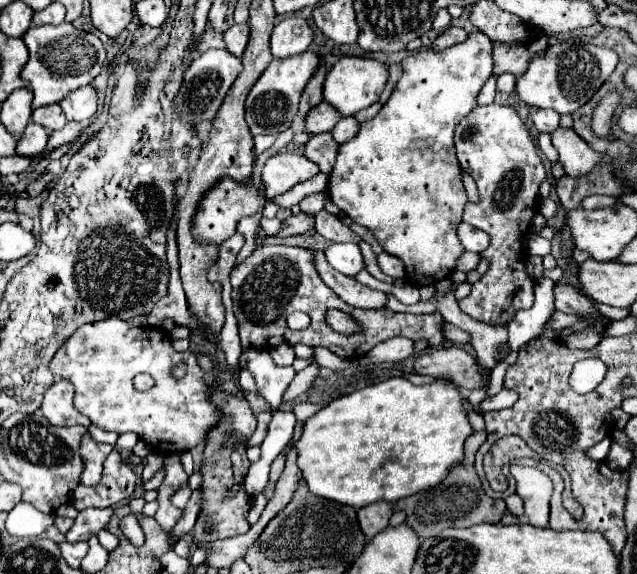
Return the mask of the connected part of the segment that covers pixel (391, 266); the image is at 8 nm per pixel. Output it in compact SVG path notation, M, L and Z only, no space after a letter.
M380 253L380 255L378 255L378 265L380 265L380 269L382 269L386 275L390 275L390 277L394 277L394 279L406 277L402 261L396 259L396 257L392 257L392 255L388 255L388 253Z

